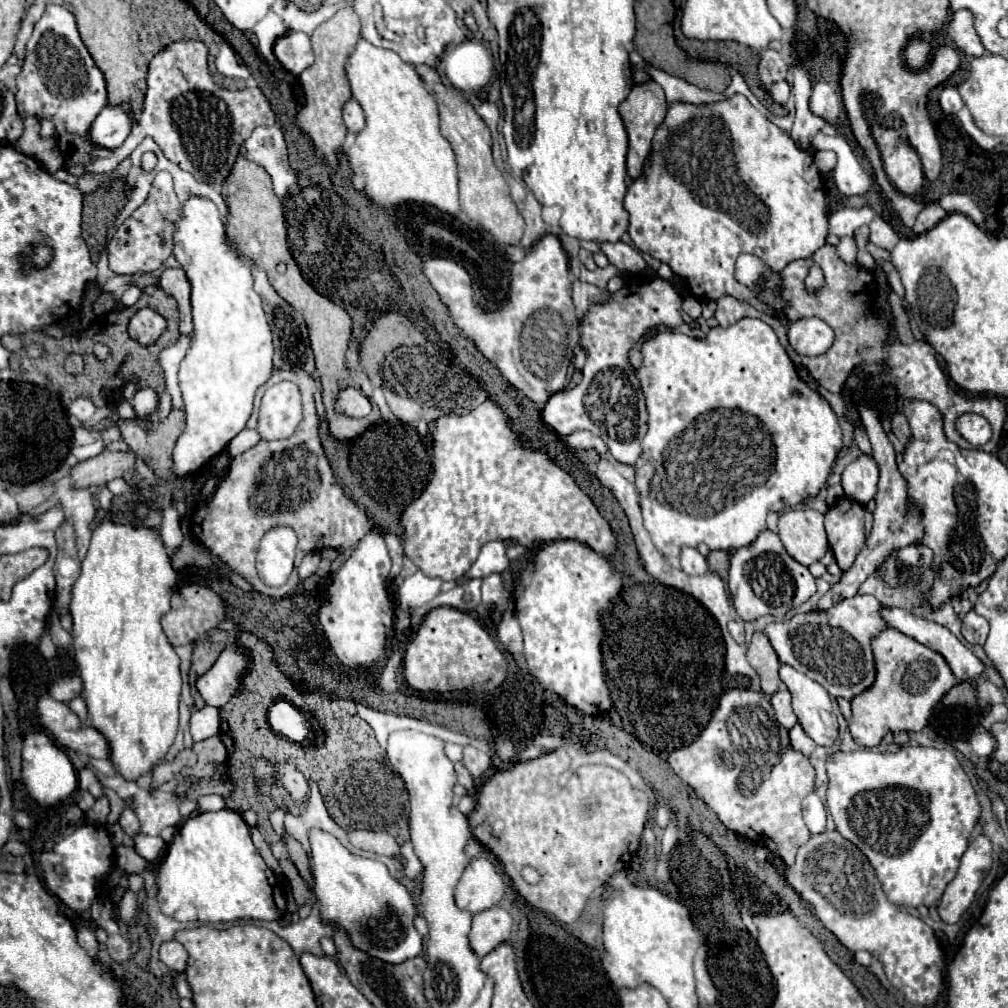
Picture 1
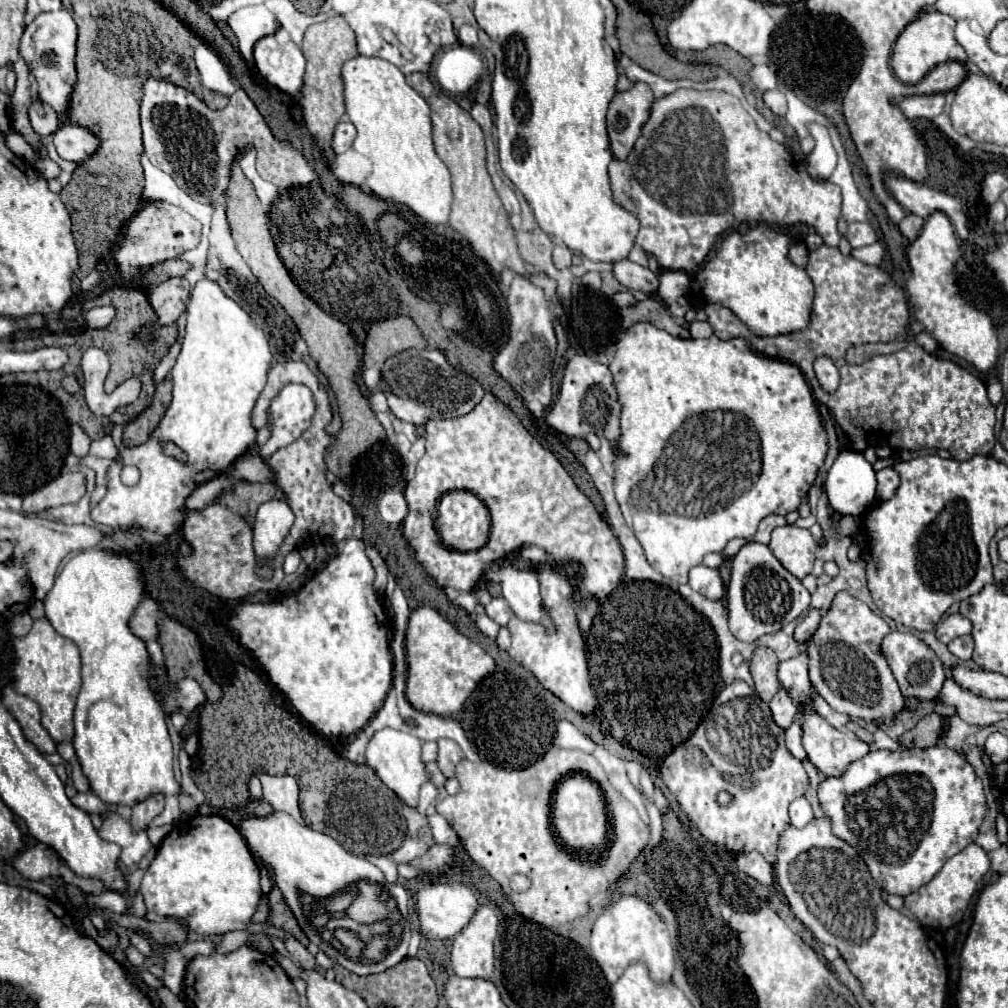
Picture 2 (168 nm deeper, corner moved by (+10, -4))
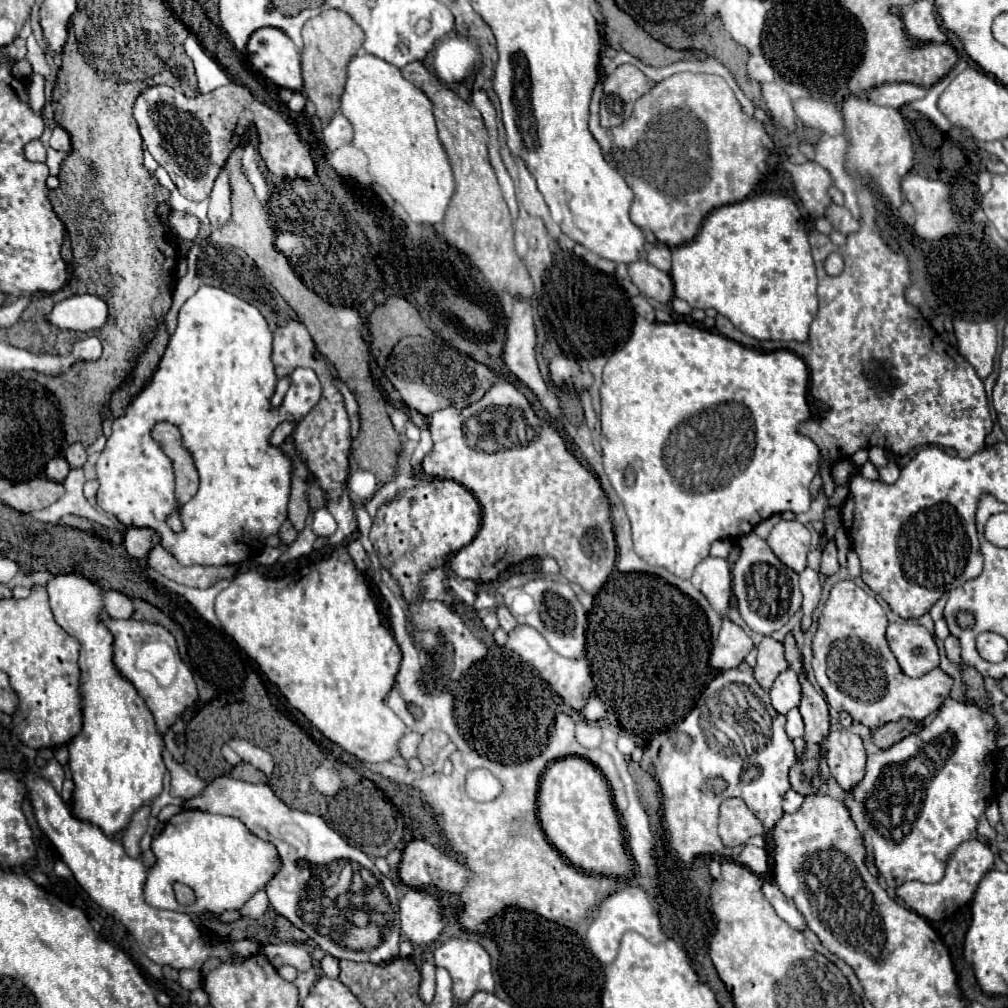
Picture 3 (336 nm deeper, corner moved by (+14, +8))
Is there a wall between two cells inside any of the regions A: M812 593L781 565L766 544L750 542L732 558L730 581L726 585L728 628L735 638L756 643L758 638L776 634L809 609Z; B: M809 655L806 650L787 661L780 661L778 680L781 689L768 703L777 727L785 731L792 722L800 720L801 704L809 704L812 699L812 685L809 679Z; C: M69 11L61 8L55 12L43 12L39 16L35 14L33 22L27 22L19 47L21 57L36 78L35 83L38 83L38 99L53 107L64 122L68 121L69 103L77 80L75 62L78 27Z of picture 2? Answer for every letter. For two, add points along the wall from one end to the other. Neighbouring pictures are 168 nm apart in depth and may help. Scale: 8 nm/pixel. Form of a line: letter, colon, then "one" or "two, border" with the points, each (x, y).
A: one
B: two, border (781, 687), (788, 693), (798, 708)
C: one

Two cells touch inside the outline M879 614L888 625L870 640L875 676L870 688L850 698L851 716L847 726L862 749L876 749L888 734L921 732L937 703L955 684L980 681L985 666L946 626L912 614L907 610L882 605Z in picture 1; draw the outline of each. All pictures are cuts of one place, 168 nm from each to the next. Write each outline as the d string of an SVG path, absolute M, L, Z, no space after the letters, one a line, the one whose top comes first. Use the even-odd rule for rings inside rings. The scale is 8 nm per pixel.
M882 605L879 609L879 614L883 617L883 621L888 627L895 628L895 630L902 632L905 636L909 636L913 640L917 640L917 642L923 644L923 646L927 646L927 648L931 648L934 652L941 654L947 664L949 664L949 668L951 668L951 672L953 672L958 682L969 680L980 681L980 677L985 669L983 661L973 651L969 650L946 626L942 626L936 622L932 622L932 620L927 620L927 618L922 618L922 616L917 616L896 606Z
M885 627L870 640L875 676L870 688L850 698L851 716L847 726L862 749L876 749L888 734L921 732L937 703L958 684L945 658L895 628Z

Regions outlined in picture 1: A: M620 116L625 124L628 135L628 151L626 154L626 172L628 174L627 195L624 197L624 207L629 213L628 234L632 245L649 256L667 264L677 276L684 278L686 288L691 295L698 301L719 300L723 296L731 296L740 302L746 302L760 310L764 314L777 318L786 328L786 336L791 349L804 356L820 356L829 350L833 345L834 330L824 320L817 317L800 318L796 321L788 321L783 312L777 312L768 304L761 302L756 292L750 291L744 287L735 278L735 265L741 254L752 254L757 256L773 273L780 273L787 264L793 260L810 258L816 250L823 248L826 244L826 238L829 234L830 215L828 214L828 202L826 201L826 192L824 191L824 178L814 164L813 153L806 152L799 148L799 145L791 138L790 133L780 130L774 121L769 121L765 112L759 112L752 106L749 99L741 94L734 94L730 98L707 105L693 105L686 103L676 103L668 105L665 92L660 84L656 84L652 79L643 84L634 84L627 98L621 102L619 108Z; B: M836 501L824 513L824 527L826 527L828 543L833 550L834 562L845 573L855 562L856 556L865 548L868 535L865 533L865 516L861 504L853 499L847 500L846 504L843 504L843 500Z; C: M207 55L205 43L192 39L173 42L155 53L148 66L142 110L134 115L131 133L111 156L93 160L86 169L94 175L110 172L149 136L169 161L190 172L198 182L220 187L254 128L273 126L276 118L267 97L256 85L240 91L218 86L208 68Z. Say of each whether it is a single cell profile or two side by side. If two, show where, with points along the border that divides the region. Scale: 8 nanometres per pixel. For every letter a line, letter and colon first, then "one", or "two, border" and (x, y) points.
A: two, border (668, 105), (662, 121), (654, 131), (642, 174), (636, 180), (629, 181)
B: one
C: one

